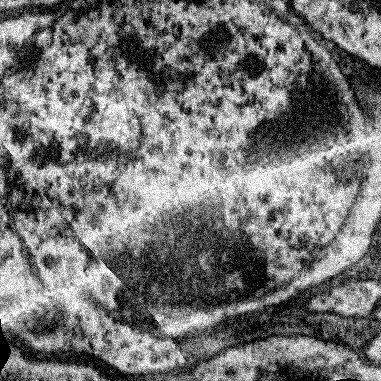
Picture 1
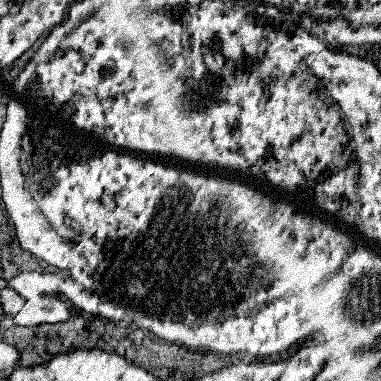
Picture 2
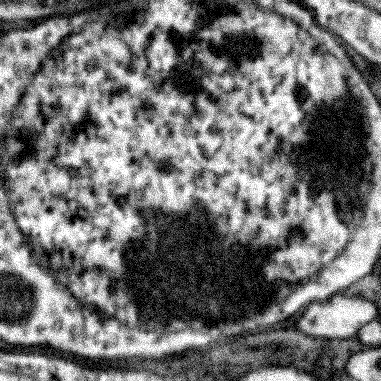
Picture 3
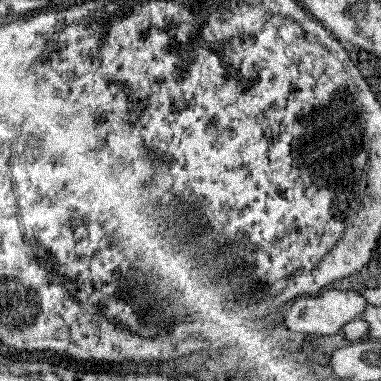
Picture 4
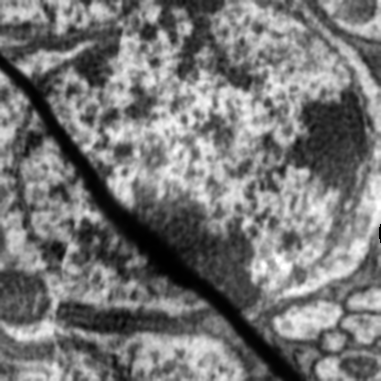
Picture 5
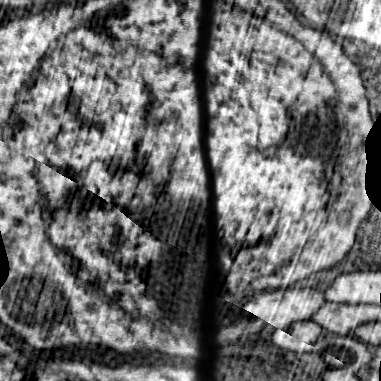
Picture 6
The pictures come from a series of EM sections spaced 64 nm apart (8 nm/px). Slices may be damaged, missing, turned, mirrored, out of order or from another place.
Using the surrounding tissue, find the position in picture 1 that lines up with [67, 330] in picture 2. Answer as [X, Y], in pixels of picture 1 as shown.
[303, 323]

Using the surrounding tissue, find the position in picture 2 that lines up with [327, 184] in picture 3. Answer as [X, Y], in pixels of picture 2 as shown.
[67, 155]

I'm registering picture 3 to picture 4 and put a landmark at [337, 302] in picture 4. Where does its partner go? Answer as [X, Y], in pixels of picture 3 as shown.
[343, 309]

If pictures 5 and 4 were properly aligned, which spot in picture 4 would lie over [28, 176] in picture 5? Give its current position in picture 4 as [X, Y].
[23, 179]

